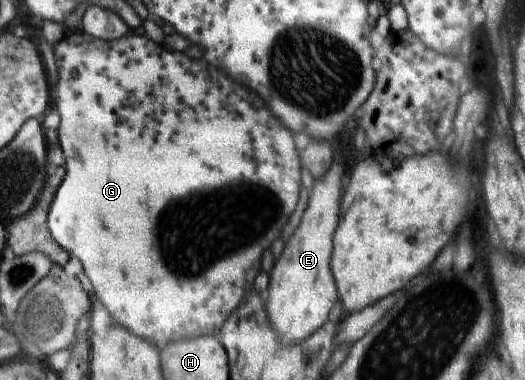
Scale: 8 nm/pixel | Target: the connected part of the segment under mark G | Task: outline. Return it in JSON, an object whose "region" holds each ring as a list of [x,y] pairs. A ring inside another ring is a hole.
{"region":[[[84,30],[80,32],[63,32],[62,38],[53,46],[55,65],[58,71],[56,85],[56,108],[60,114],[60,148],[66,158],[66,182],[62,182],[62,190],[58,190],[58,198],[54,198],[54,208],[50,210],[50,235],[60,246],[66,246],[70,254],[74,254],[84,266],[86,276],[90,278],[98,298],[104,302],[108,312],[116,322],[130,328],[138,336],[150,340],[158,348],[164,348],[168,342],[178,338],[194,338],[200,334],[214,334],[220,330],[226,316],[236,308],[240,298],[254,286],[254,278],[260,272],[262,252],[271,248],[273,242],[288,223],[288,218],[296,208],[300,192],[301,158],[296,153],[296,136],[290,134],[262,104],[262,100],[234,84],[234,80],[226,78],[224,72],[212,70],[206,60],[188,58],[182,52],[170,52],[146,36],[125,34],[120,40],[108,42],[104,50],[105,40],[94,38]],[[188,92],[194,98],[170,98],[170,94]]]}

